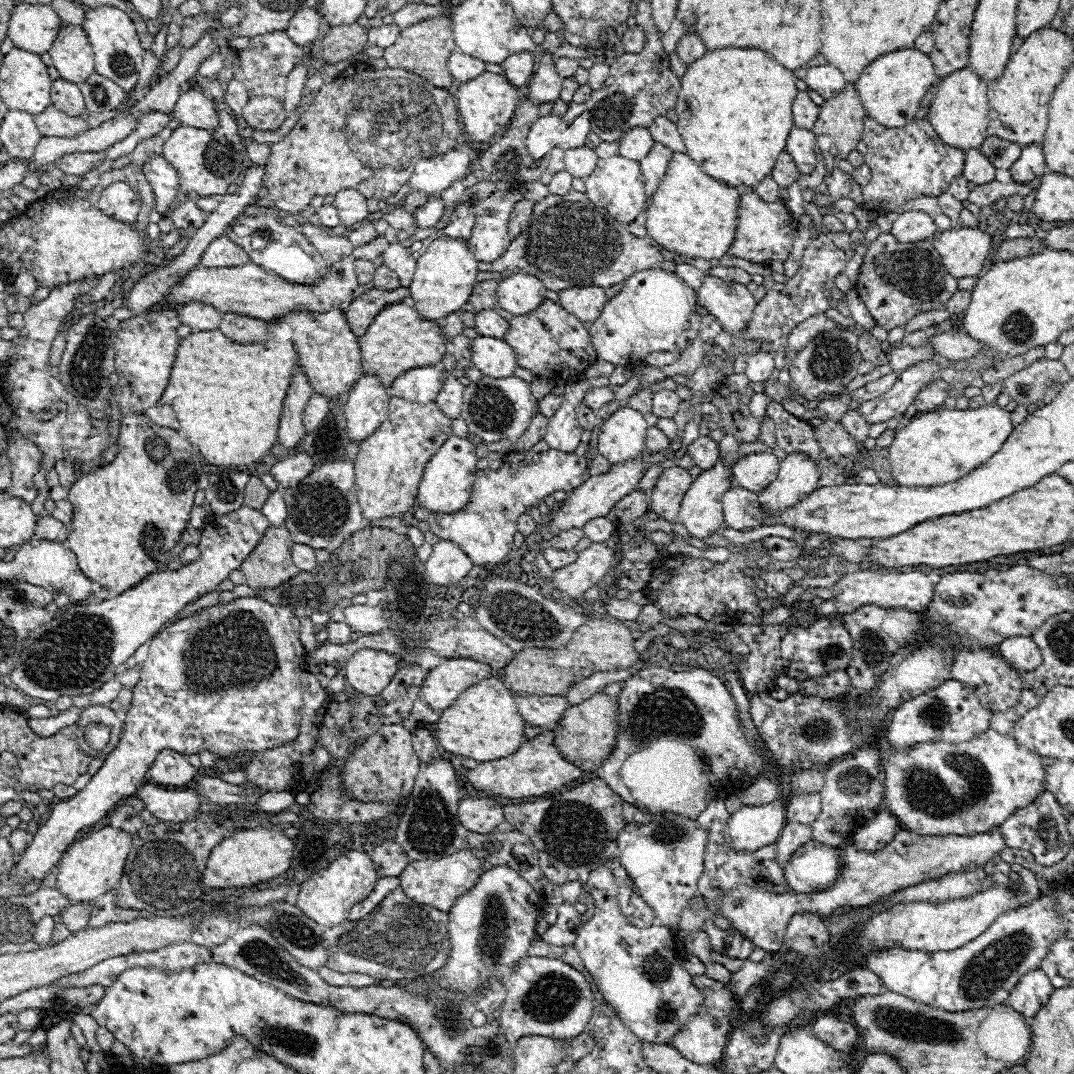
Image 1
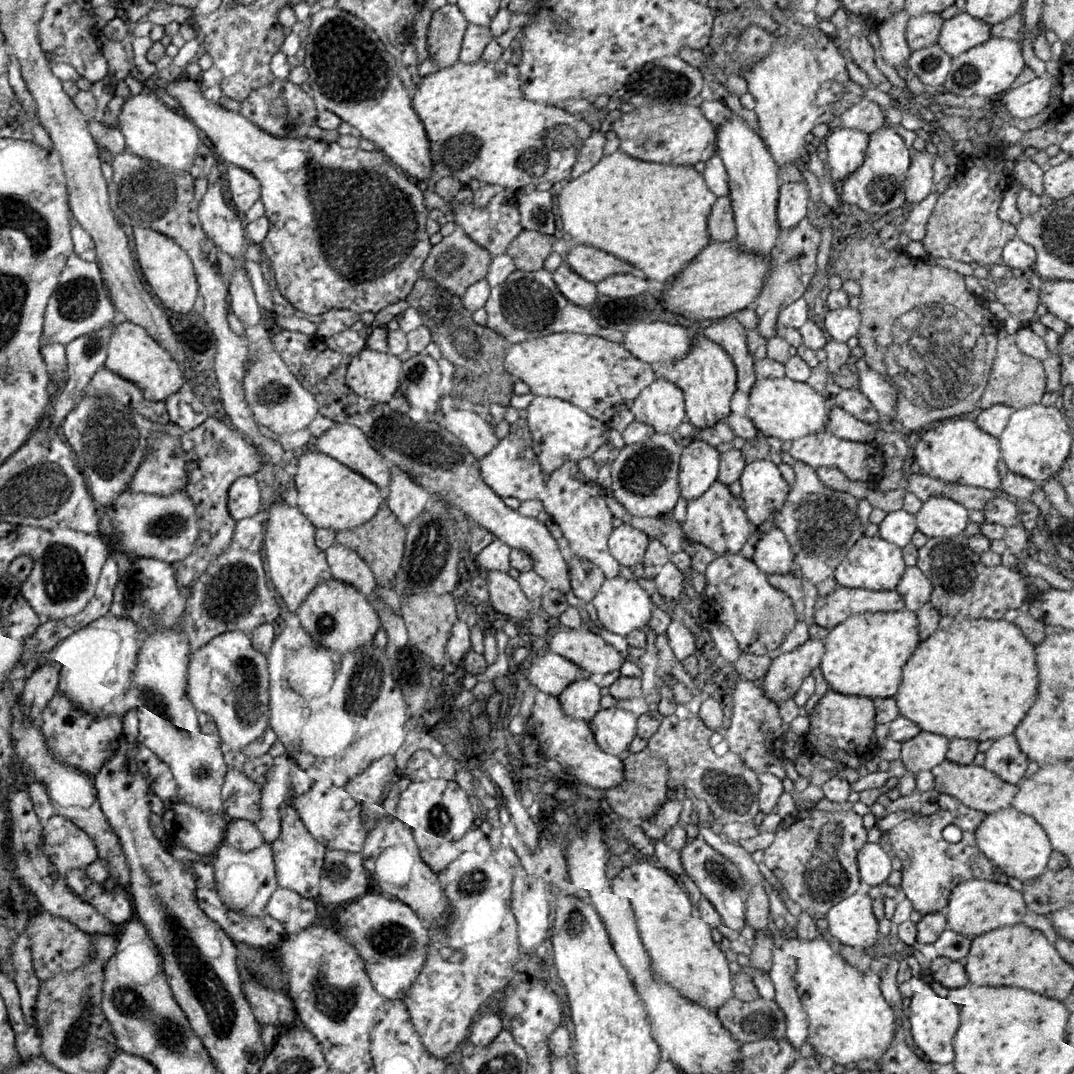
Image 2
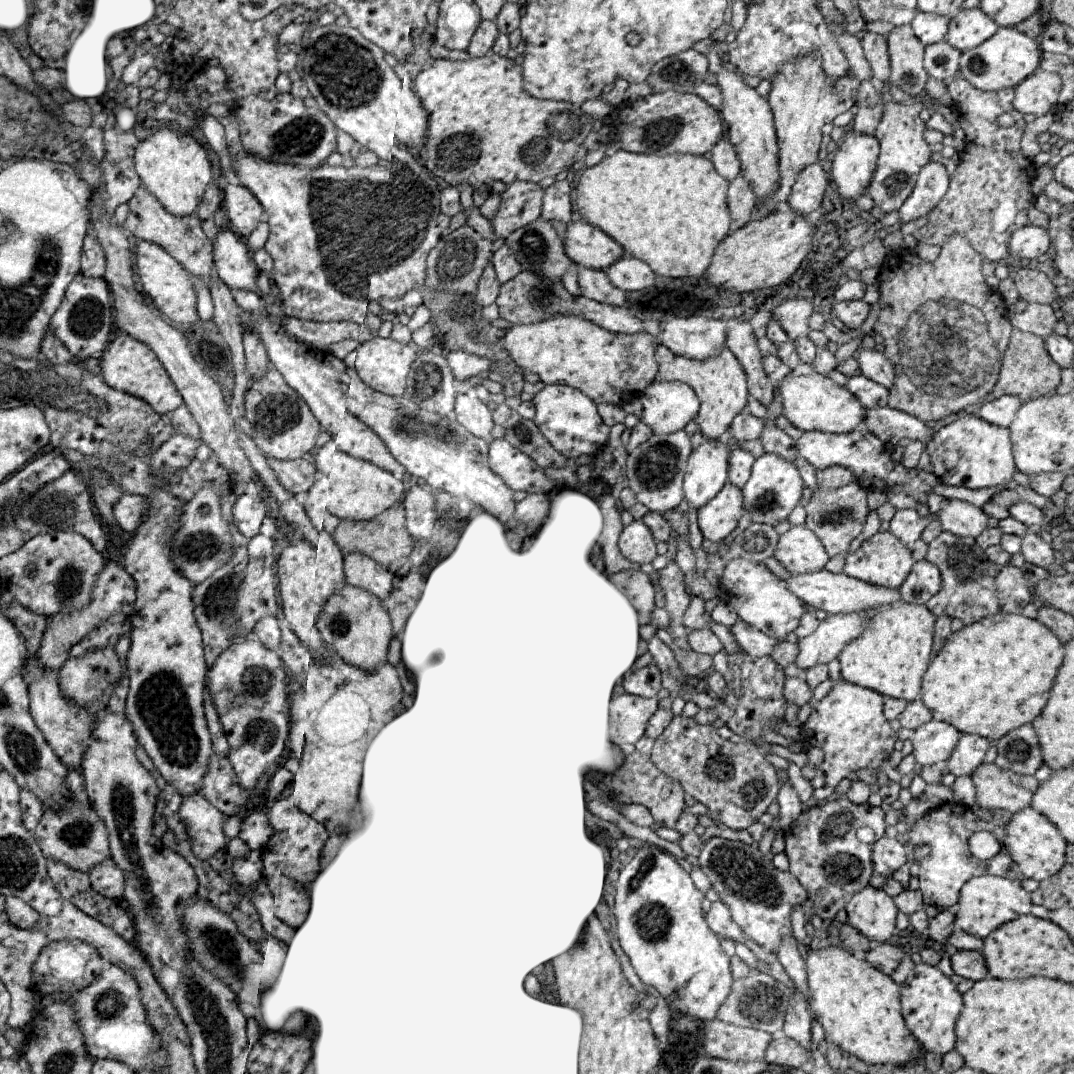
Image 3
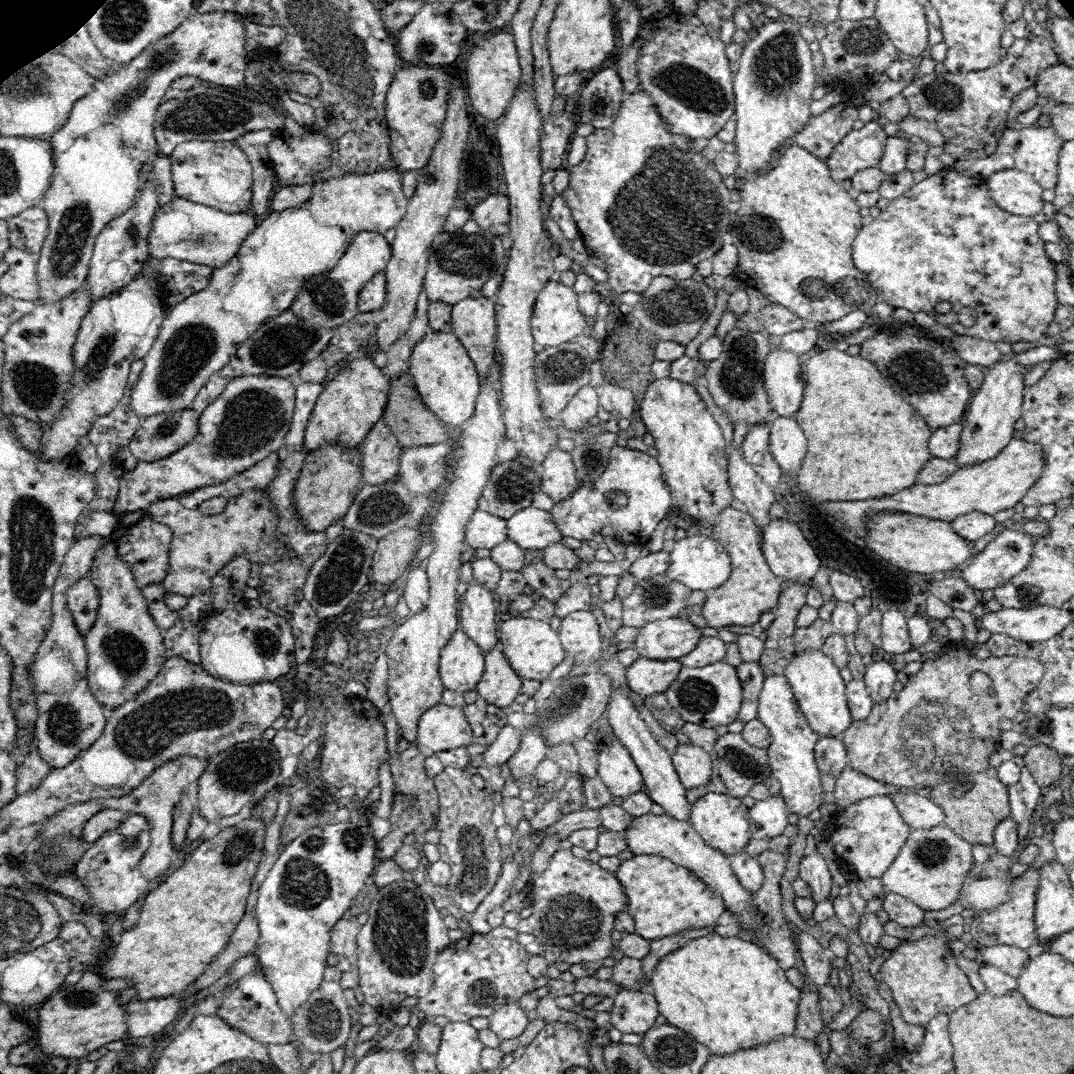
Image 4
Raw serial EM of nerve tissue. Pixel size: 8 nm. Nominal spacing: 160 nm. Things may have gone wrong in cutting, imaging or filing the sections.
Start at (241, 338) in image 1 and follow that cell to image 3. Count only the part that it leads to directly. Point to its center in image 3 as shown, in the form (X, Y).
(742, 202)

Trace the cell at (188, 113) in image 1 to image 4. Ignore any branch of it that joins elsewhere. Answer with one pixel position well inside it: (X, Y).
(1042, 623)

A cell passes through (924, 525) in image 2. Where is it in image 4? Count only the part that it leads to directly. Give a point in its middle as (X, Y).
(815, 873)

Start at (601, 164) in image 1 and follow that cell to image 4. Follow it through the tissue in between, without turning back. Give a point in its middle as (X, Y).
(721, 820)

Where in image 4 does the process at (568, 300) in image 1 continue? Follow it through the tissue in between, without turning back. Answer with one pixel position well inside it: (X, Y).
(691, 763)

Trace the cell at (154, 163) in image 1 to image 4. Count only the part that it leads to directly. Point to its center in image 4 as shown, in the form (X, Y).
(1008, 555)

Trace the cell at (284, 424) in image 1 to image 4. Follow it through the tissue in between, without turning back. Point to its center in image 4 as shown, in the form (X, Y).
(784, 388)

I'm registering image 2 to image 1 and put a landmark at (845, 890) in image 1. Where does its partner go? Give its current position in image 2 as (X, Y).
(220, 875)

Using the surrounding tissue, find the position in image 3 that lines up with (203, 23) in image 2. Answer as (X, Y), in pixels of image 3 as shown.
(210, 39)

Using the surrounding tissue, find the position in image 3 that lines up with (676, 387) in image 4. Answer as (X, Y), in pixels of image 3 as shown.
(515, 321)

